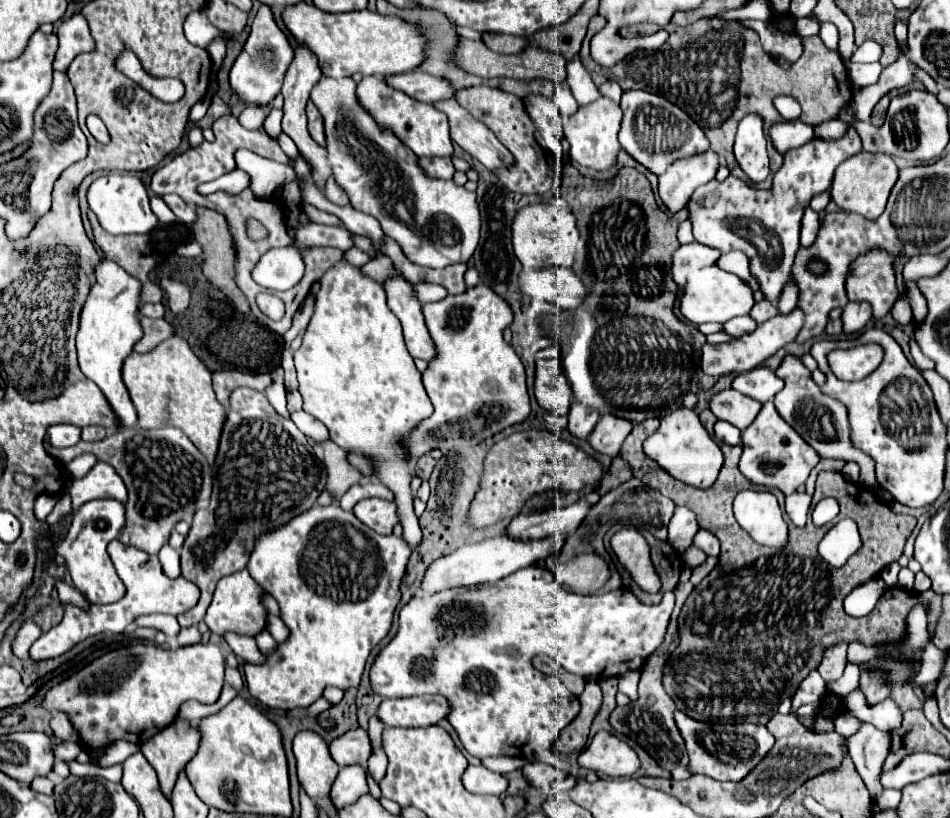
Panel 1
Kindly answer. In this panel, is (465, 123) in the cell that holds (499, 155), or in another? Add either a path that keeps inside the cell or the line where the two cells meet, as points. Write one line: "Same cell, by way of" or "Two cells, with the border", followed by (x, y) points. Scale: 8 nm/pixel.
Same cell, by way of (478, 145)

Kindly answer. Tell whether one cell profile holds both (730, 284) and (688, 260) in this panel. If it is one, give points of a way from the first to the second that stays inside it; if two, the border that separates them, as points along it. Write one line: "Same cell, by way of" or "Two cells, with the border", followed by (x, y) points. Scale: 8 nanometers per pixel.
Two cells, with the border (680, 291), (686, 284), (690, 271), (716, 265)

